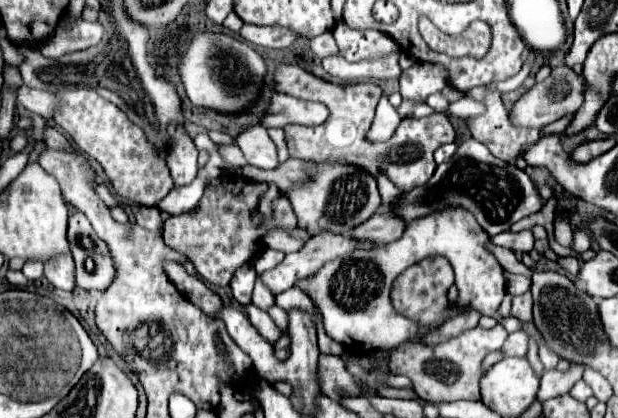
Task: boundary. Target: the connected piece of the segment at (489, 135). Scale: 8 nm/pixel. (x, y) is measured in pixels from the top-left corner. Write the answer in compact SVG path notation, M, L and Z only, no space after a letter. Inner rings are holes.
M497 91L488 92L485 97L485 114L477 118L469 118L471 136L485 144L489 152L503 160L513 162L525 144L533 144L539 138L537 128L513 128L509 120L509 112L501 102L501 94Z

